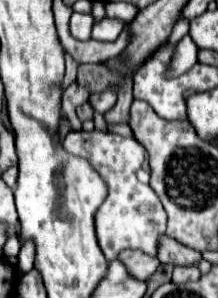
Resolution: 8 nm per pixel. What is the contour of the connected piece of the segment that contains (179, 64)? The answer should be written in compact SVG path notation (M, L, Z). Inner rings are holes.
M188 35L182 37L182 41L172 51L172 59L170 59L170 65L166 67L164 77L176 79L184 75L192 65L196 65L196 53L198 53L196 43Z

